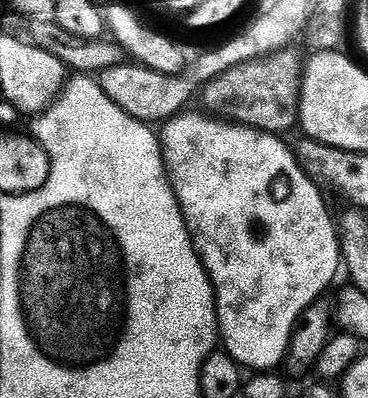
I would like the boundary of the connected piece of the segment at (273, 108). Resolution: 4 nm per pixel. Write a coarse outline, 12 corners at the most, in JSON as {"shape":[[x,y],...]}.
{"shape":[[294,48],[202,87],[212,115],[276,136],[299,121]]}

